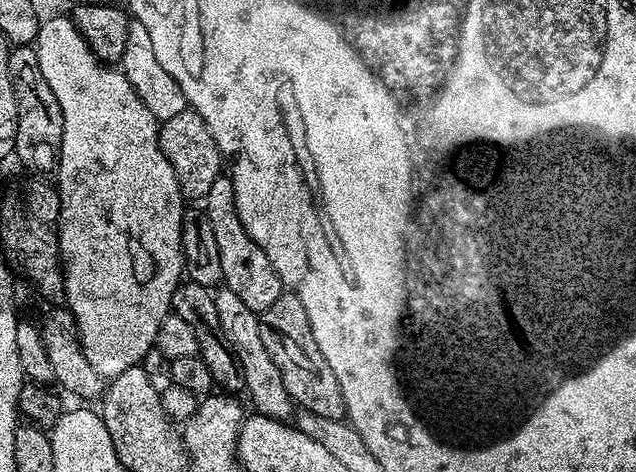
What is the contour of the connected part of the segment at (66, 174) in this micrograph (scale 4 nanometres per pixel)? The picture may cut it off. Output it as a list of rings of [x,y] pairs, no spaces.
[[[46,17],[37,33],[35,49],[39,56],[39,68],[42,70],[47,84],[51,84],[51,92],[55,92],[55,100],[59,100],[63,112],[63,144],[61,145],[61,159],[57,161],[55,171],[55,185],[61,201],[57,235],[61,249],[61,264],[65,267],[64,305],[73,314],[77,325],[77,335],[91,368],[95,368],[95,372],[99,372],[102,378],[108,380],[119,376],[119,372],[127,372],[127,368],[138,365],[147,351],[154,349],[159,324],[173,309],[173,297],[183,281],[185,269],[185,252],[181,232],[185,228],[187,200],[181,194],[175,168],[171,166],[167,156],[161,151],[157,135],[159,129],[157,118],[151,116],[151,112],[147,112],[147,104],[143,104],[143,100],[139,100],[135,88],[131,88],[127,76],[122,74],[120,69],[103,63],[94,56],[87,40],[83,40],[83,36],[75,28],[72,17],[49,19]]]

